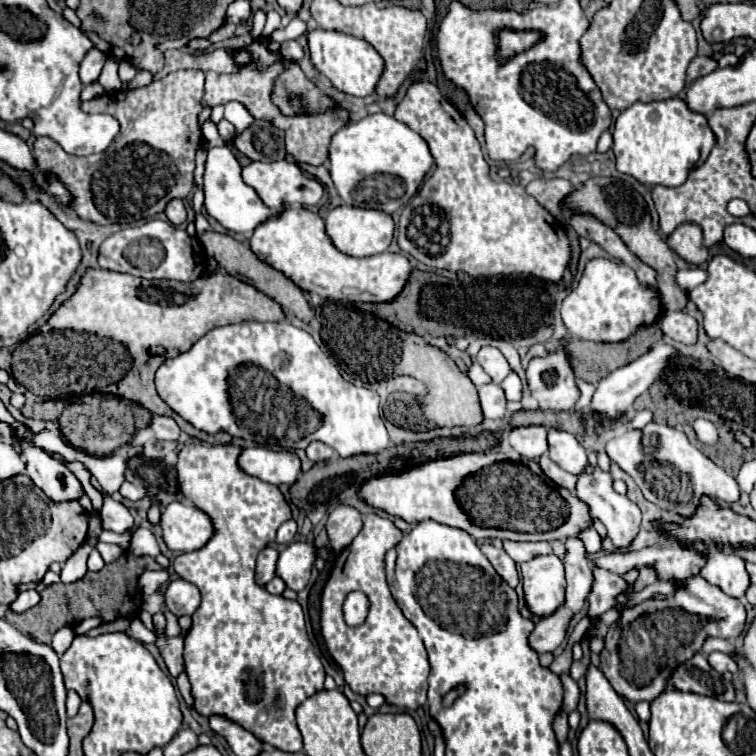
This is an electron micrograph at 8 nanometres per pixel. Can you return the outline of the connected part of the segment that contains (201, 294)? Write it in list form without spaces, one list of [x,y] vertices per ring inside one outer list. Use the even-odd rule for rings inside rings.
[[[88,268],[80,278],[80,284],[72,298],[62,302],[62,306],[48,318],[48,322],[41,326],[39,331],[72,328],[122,342],[134,360],[134,368],[130,368],[130,372],[118,382],[118,396],[144,406],[152,414],[172,416],[180,430],[192,438],[212,444],[230,444],[230,434],[216,434],[210,438],[206,432],[196,430],[190,422],[186,422],[172,408],[168,408],[168,404],[156,394],[154,372],[164,360],[164,350],[166,358],[178,356],[178,352],[186,352],[186,348],[190,348],[190,344],[194,344],[194,340],[198,340],[198,336],[204,336],[210,328],[244,320],[276,322],[282,318],[284,314],[272,298],[264,296],[254,286],[240,282],[234,276],[212,274],[210,278],[196,278],[194,282],[156,280],[154,284],[152,280],[144,280],[132,274]],[[170,300],[176,300],[176,304],[170,304]]]

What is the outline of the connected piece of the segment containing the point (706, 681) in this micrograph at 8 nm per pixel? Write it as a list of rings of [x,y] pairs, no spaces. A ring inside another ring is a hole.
[[[698,654],[692,660],[688,660],[686,664],[682,664],[682,668],[678,668],[678,672],[674,672],[672,684],[680,692],[694,692],[694,694],[702,694],[702,696],[722,698],[724,702],[734,702],[736,700],[734,684],[722,678],[722,690],[720,690],[720,678],[722,678],[722,674],[718,674],[714,668],[710,668],[706,656]]]

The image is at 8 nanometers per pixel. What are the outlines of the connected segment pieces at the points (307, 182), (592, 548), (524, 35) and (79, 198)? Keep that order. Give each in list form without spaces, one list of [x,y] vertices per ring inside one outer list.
[[[288,160],[278,162],[250,162],[242,168],[242,178],[248,186],[256,190],[260,200],[268,208],[278,208],[282,204],[286,206],[316,206],[324,194],[324,186],[316,178],[308,178],[302,174],[300,166]]]
[[[588,526],[584,532],[582,532],[582,540],[586,544],[586,552],[588,554],[598,554],[600,548],[602,548],[602,538],[600,534],[596,532],[594,526]]]
[[[502,28],[498,32],[498,58],[500,60],[510,60],[516,54],[532,48],[536,42],[542,40],[542,34],[536,30],[508,30]]]
[[[176,70],[168,76],[136,90],[118,90],[106,92],[90,102],[82,102],[84,112],[104,112],[114,116],[120,122],[120,132],[112,140],[110,148],[100,154],[90,156],[74,156],[66,154],[60,144],[50,138],[36,138],[34,142],[34,156],[40,174],[52,172],[60,176],[60,180],[70,188],[74,196],[74,212],[82,220],[92,220],[96,224],[134,224],[142,220],[150,220],[152,216],[166,210],[170,200],[178,198],[184,200],[190,190],[194,188],[194,154],[200,144],[200,130],[198,130],[198,114],[202,106],[198,100],[204,92],[204,72],[202,70]]]

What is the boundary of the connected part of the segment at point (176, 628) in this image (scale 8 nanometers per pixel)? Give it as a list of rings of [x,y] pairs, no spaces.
[[[166,607],[163,610],[166,618],[165,634],[167,637],[174,637],[180,634],[181,628],[178,623],[178,617],[172,614]]]

